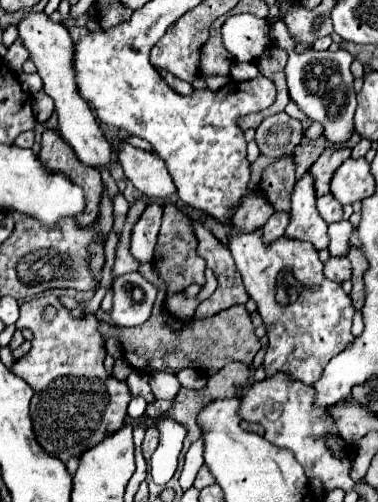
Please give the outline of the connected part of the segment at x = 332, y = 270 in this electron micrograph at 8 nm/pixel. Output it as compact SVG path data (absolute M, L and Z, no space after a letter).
M331 256L327 262L325 262L325 276L333 282L343 282L343 280L349 280L351 278L351 264L347 262L345 256Z

